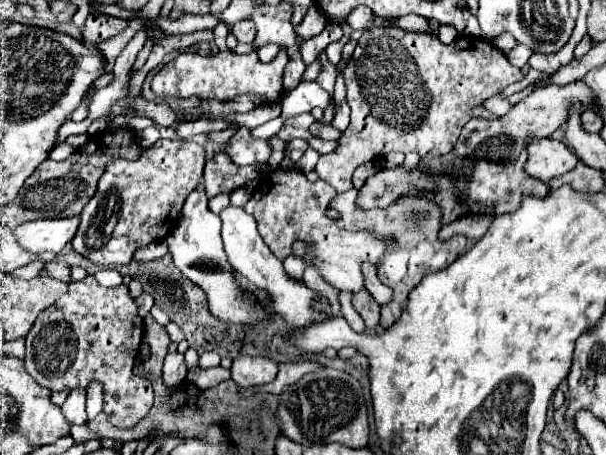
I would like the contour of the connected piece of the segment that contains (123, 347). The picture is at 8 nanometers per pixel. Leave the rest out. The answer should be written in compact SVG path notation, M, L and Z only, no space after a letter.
M88 274L80 282L70 282L68 292L36 318L32 330L26 336L26 358L24 366L28 374L40 384L50 390L74 390L86 388L92 378L104 384L104 412L108 414L114 426L134 426L146 412L152 408L154 392L148 378L134 376L134 360L138 356L140 344L144 338L144 320L138 316L138 304L130 294L126 284L106 288L100 286L98 280Z

